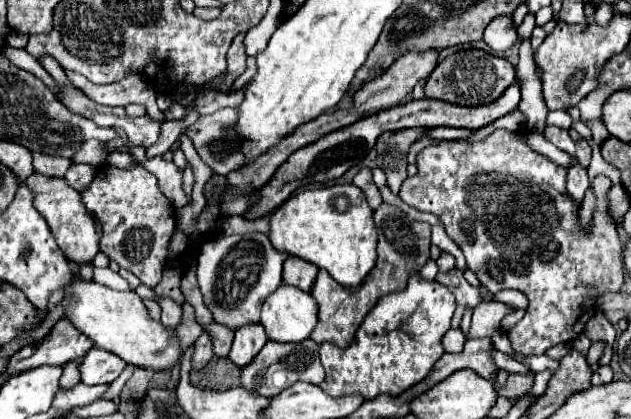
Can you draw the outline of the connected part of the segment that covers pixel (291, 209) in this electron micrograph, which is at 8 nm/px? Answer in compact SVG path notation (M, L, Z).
M353 184L303 190L291 196L275 210L269 238L277 250L325 268L331 278L345 288L357 286L377 262L377 230L373 210L365 200L363 190Z

